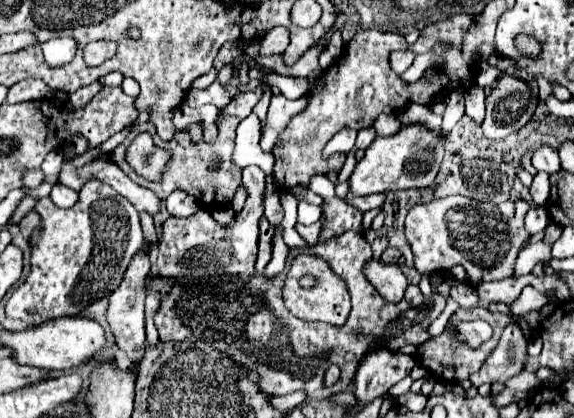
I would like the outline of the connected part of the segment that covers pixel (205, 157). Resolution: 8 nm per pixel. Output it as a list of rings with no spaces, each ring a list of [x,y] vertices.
[[[224,117],[224,119],[220,121],[220,125],[218,125],[218,139],[216,139],[214,145],[208,145],[208,143],[204,143],[204,141],[196,145],[196,143],[190,141],[190,137],[186,137],[186,135],[188,135],[186,131],[178,131],[178,133],[174,135],[174,139],[168,141],[168,143],[160,141],[158,145],[160,145],[162,149],[166,149],[166,151],[172,153],[172,157],[168,159],[168,163],[166,163],[166,167],[164,167],[164,171],[162,171],[162,179],[160,179],[160,181],[148,181],[148,179],[140,177],[140,175],[126,163],[126,151],[128,151],[130,143],[134,141],[134,137],[136,137],[140,131],[150,131],[150,133],[154,131],[154,125],[152,125],[150,121],[138,125],[138,127],[130,133],[130,137],[114,149],[114,163],[120,165],[120,169],[122,169],[132,181],[136,181],[136,183],[142,185],[142,187],[148,187],[148,189],[154,191],[160,199],[166,199],[172,191],[182,189],[182,191],[194,195],[202,205],[214,207],[214,205],[220,205],[220,203],[230,203],[230,199],[234,197],[236,189],[242,185],[240,169],[234,167],[232,161],[230,161],[230,155],[232,155],[232,149],[234,149],[236,125],[238,125],[238,123],[240,123],[238,117]]]

